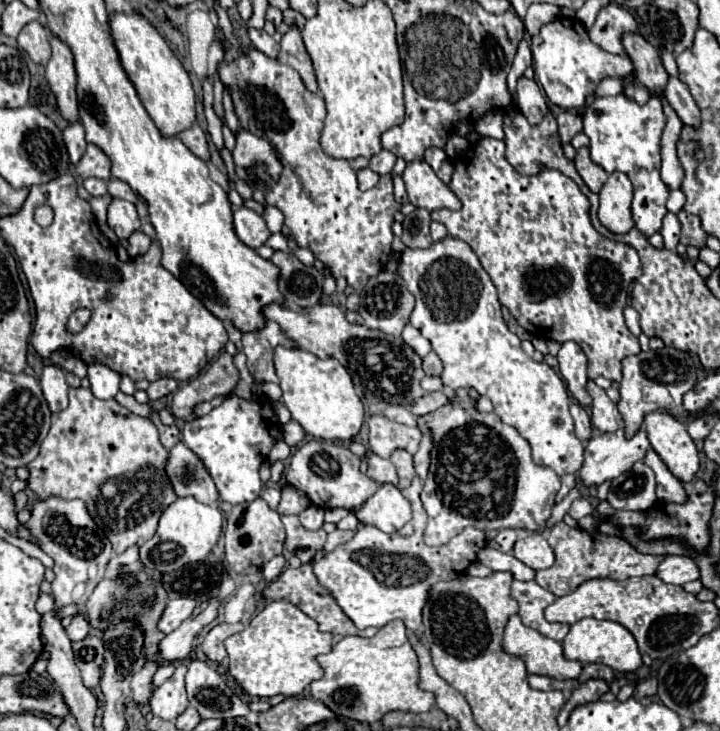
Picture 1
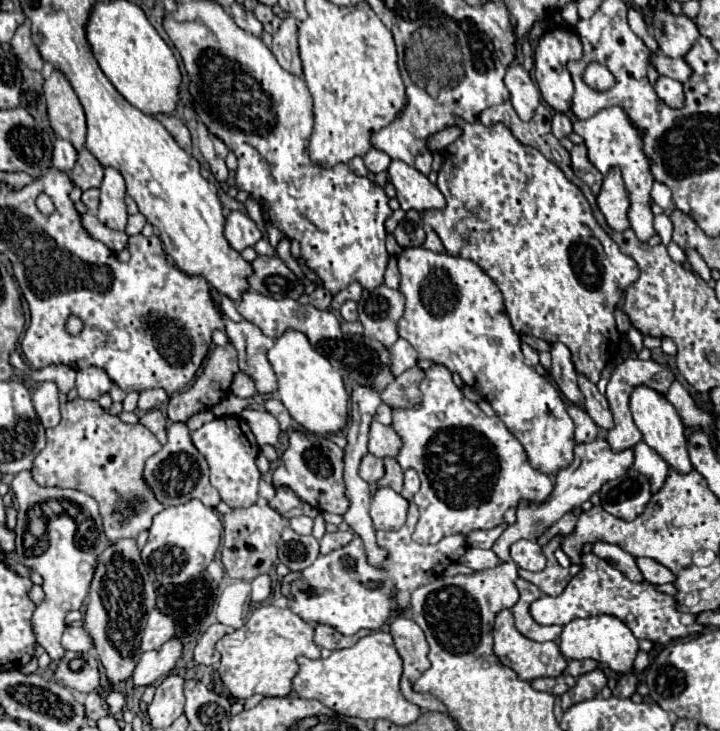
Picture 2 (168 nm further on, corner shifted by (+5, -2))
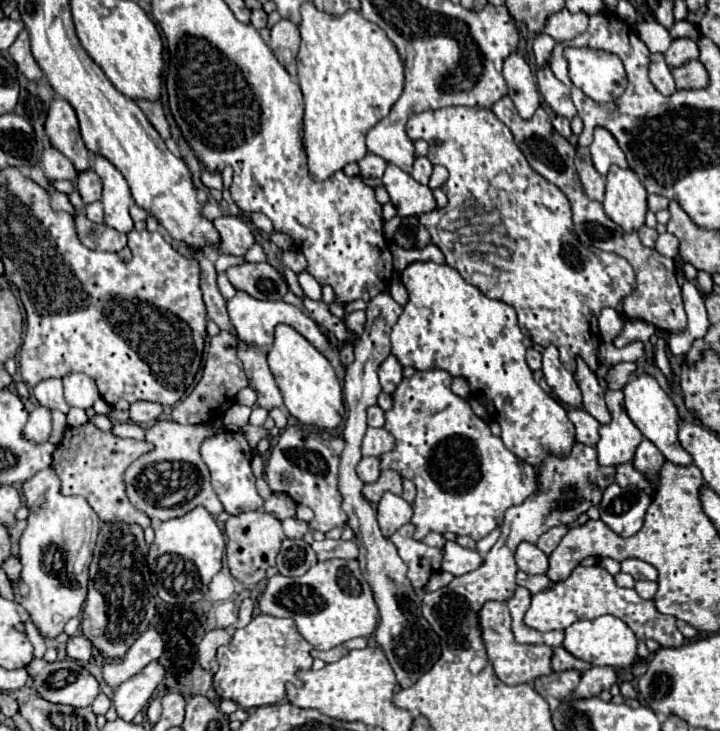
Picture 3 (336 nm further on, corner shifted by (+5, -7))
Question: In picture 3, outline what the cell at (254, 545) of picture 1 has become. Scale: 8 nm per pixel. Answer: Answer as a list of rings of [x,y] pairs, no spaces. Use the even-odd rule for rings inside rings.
[[[265,511],[241,513],[237,517],[227,519],[227,523],[225,523],[225,543],[227,543],[225,555],[227,555],[227,565],[229,565],[231,575],[247,587],[263,581],[265,571],[275,565],[275,557],[279,553],[283,539],[285,539],[285,535],[281,529],[281,521],[277,517],[271,517]]]

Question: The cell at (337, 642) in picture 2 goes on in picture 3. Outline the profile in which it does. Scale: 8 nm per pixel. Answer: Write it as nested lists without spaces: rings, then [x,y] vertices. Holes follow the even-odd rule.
[[[339,645],[339,647],[335,647],[335,649],[329,649],[329,651],[311,651],[311,655],[313,657],[317,657],[317,659],[321,659],[321,661],[325,661],[325,663],[335,663],[335,661],[339,661],[343,655],[347,655],[349,653],[349,649],[345,649],[343,645]]]

